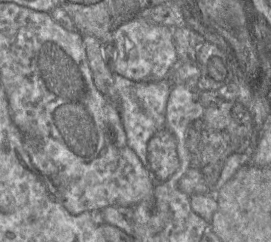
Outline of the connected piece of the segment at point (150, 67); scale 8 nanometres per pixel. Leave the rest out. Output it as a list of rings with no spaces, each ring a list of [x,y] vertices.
[[[141,16],[120,25],[113,33],[116,46],[113,73],[135,82],[154,82],[167,78],[170,69],[178,60],[173,42],[173,29],[151,23]]]

